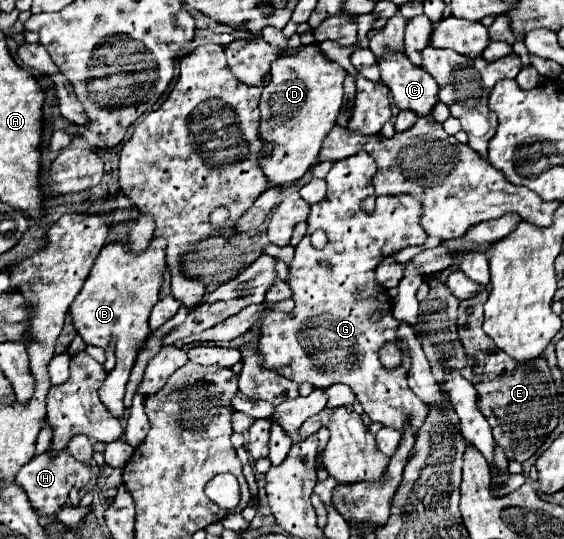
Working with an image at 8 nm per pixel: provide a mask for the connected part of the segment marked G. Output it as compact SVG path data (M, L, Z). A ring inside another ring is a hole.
M359 151L357 155L351 155L347 159L335 161L333 169L327 175L327 195L323 201L311 205L311 213L307 219L307 235L301 239L301 243L295 247L295 259L289 265L289 287L293 291L291 299L295 301L295 309L291 313L281 311L269 311L261 321L261 335L257 349L263 355L263 367L271 369L295 383L311 383L315 389L327 389L335 383L343 383L351 387L353 395L363 405L363 411L381 425L391 425L399 431L403 431L405 423L411 425L413 435L419 433L419 427L423 425L429 407L415 397L415 393L407 385L407 373L411 369L411 355L407 345L403 349L403 365L389 371L381 367L379 363L379 349L383 343L393 341L399 343L397 327L399 321L393 317L393 299L375 281L375 265L383 261L383 257L389 257L405 247L411 245L423 245L427 241L427 233L421 227L419 217L423 215L423 209L419 201L411 195L383 195L375 199L375 211L367 213L361 207L361 201L373 195L371 179L377 173L375 161L365 153ZM323 229L327 233L327 247L317 251L311 245L311 233Z

